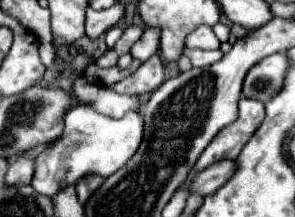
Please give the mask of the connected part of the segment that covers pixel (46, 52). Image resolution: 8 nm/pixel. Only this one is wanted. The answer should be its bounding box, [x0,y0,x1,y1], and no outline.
[39,44,55,68]

